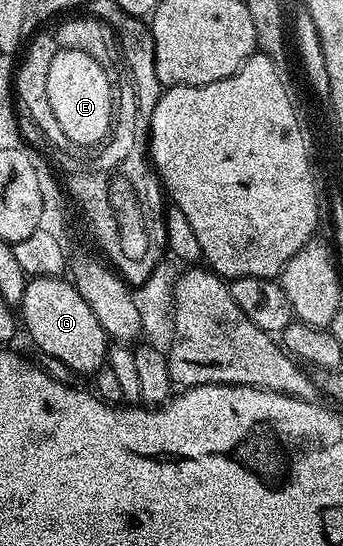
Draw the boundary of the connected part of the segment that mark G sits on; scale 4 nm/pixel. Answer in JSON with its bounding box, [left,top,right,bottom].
[20,277,108,376]

